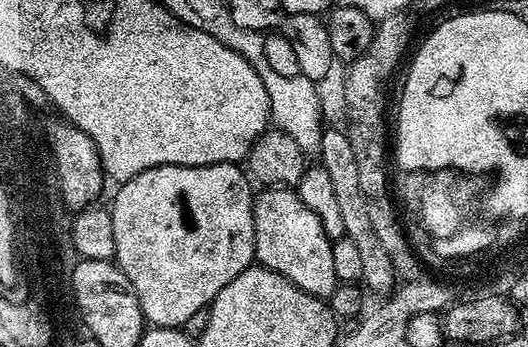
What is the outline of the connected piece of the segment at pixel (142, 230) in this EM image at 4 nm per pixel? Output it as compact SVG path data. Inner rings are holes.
M221 162L220 164L208 164L207 166L157 166L151 170L145 170L140 172L135 178L129 178L128 181L121 183L117 187L118 195L114 198L114 206L109 207L110 215L112 216L112 232L116 236L116 248L114 249L114 258L116 259L116 265L119 270L124 272L124 276L132 284L132 288L136 292L138 297L138 303L142 309L142 317L151 327L156 326L172 326L175 328L185 327L186 322L195 312L207 309L210 303L213 302L214 298L220 292L220 288L224 288L228 284L232 284L232 280L236 280L236 276L240 276L240 272L244 272L254 262L254 199L255 195L250 194L250 186L252 187L251 179L248 177L247 171L243 169L241 165L233 162Z

